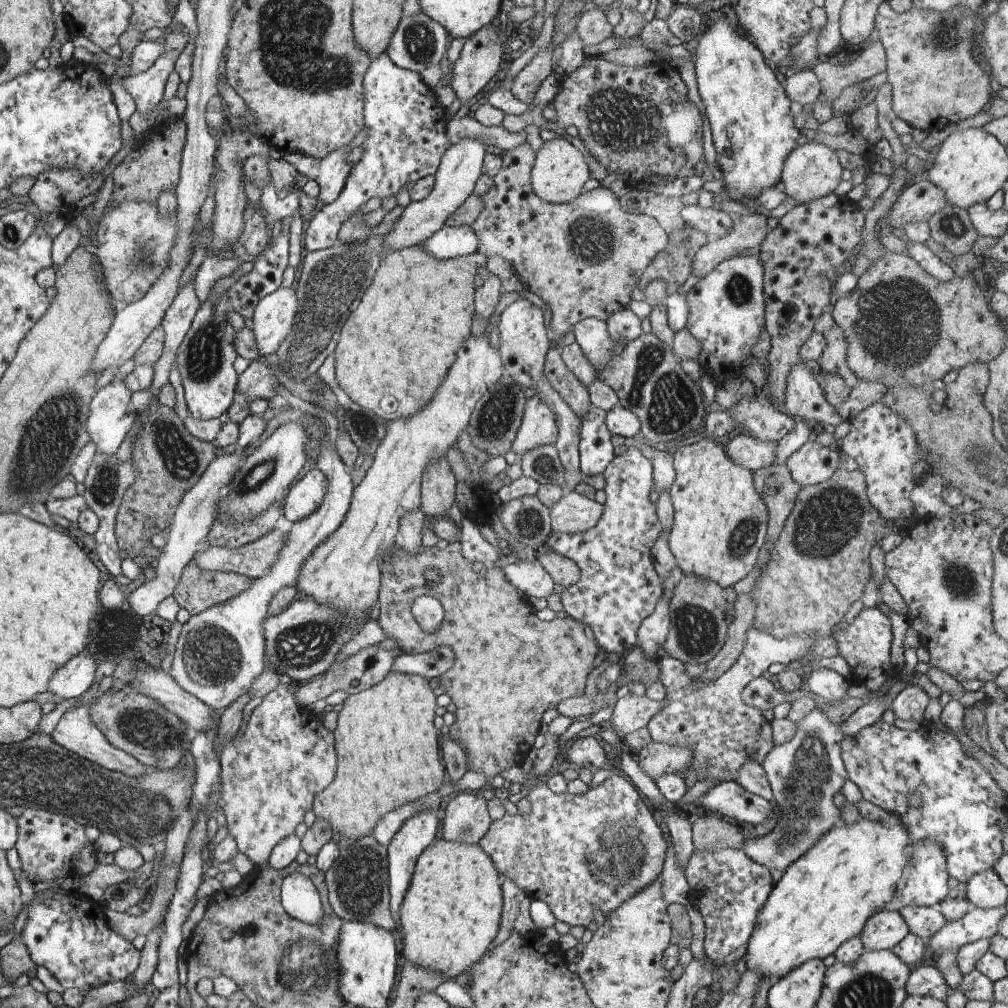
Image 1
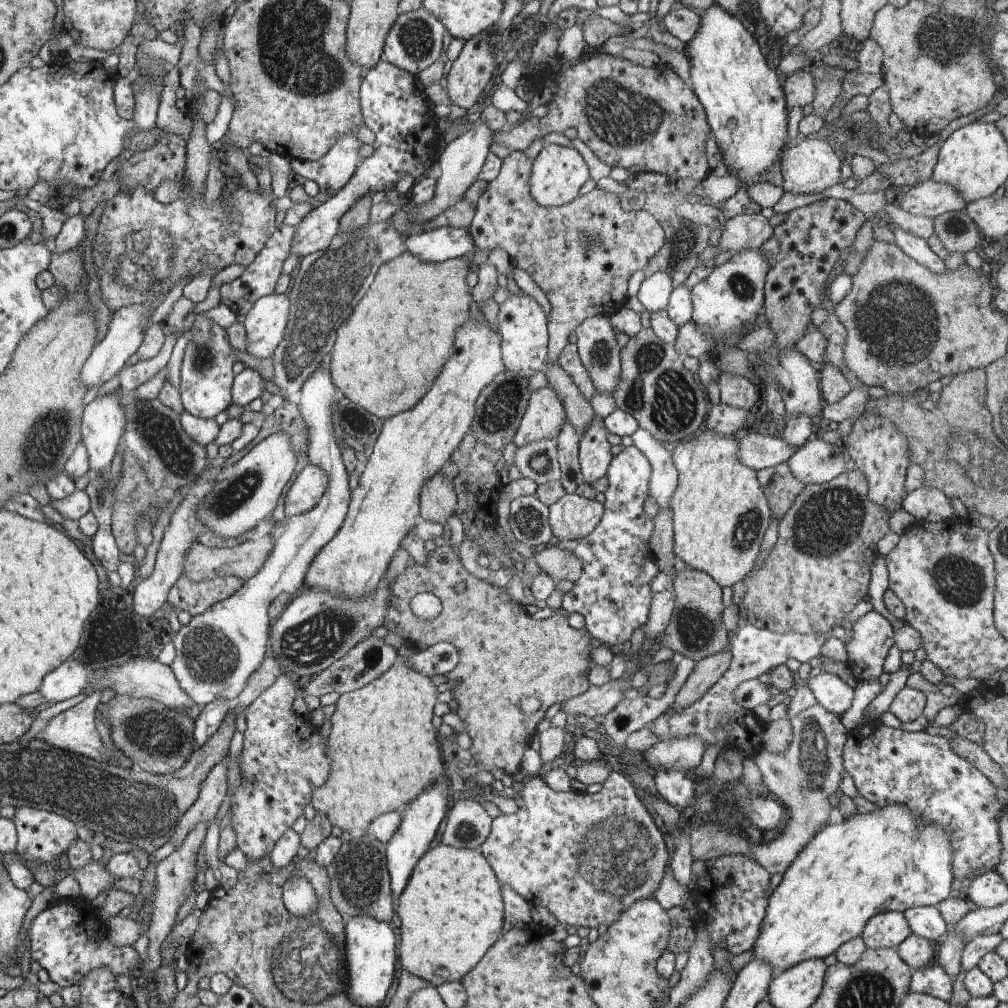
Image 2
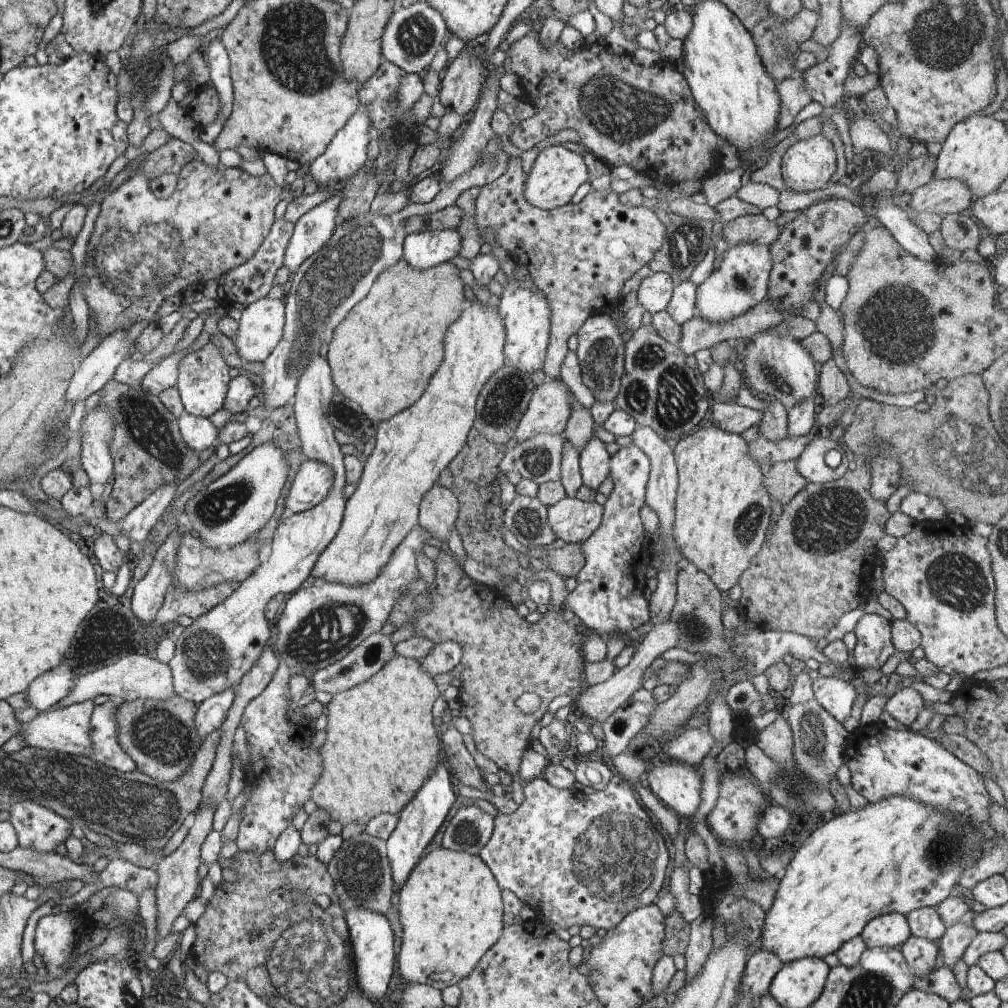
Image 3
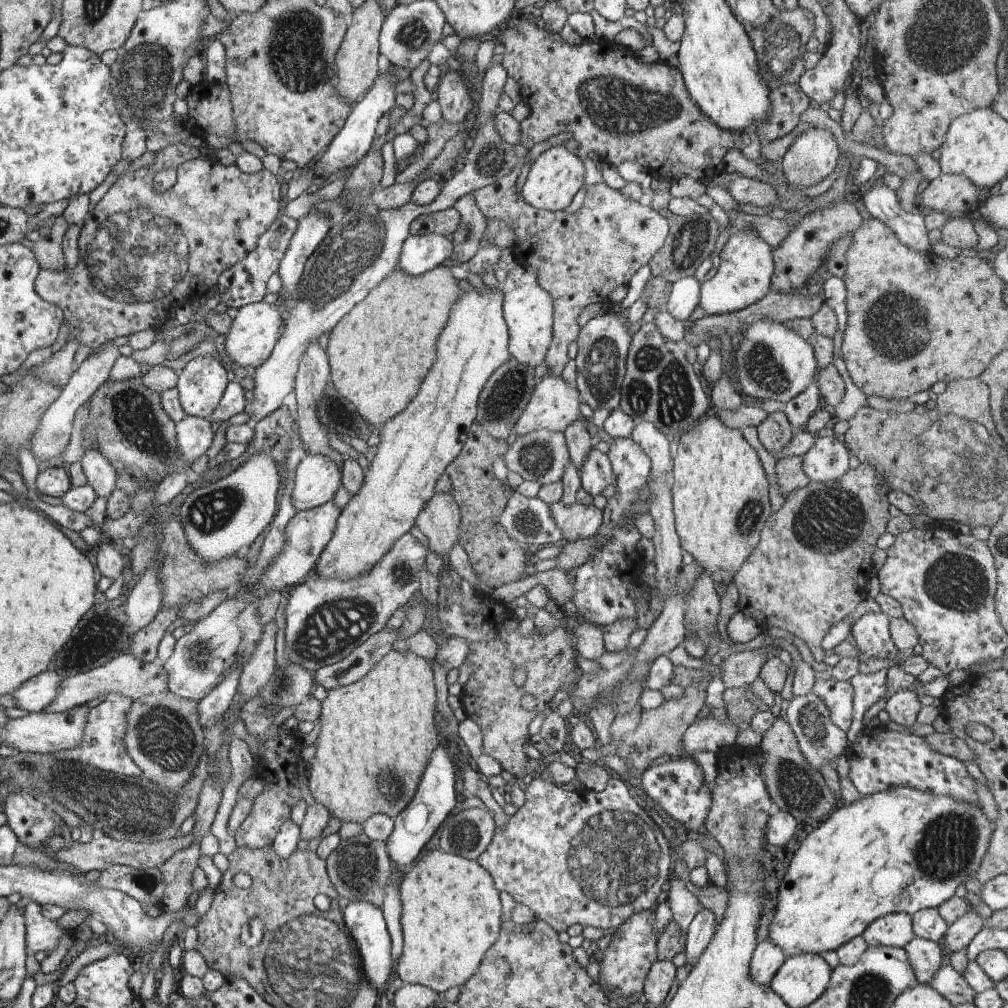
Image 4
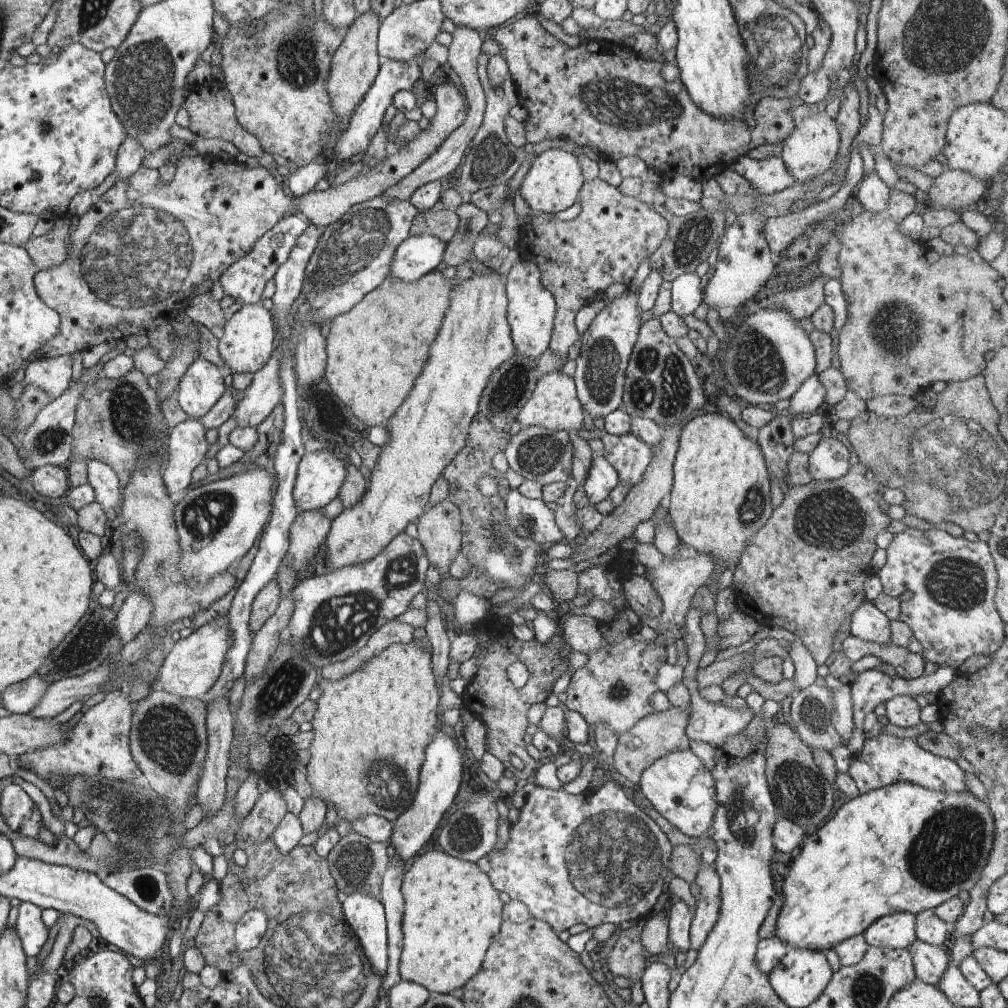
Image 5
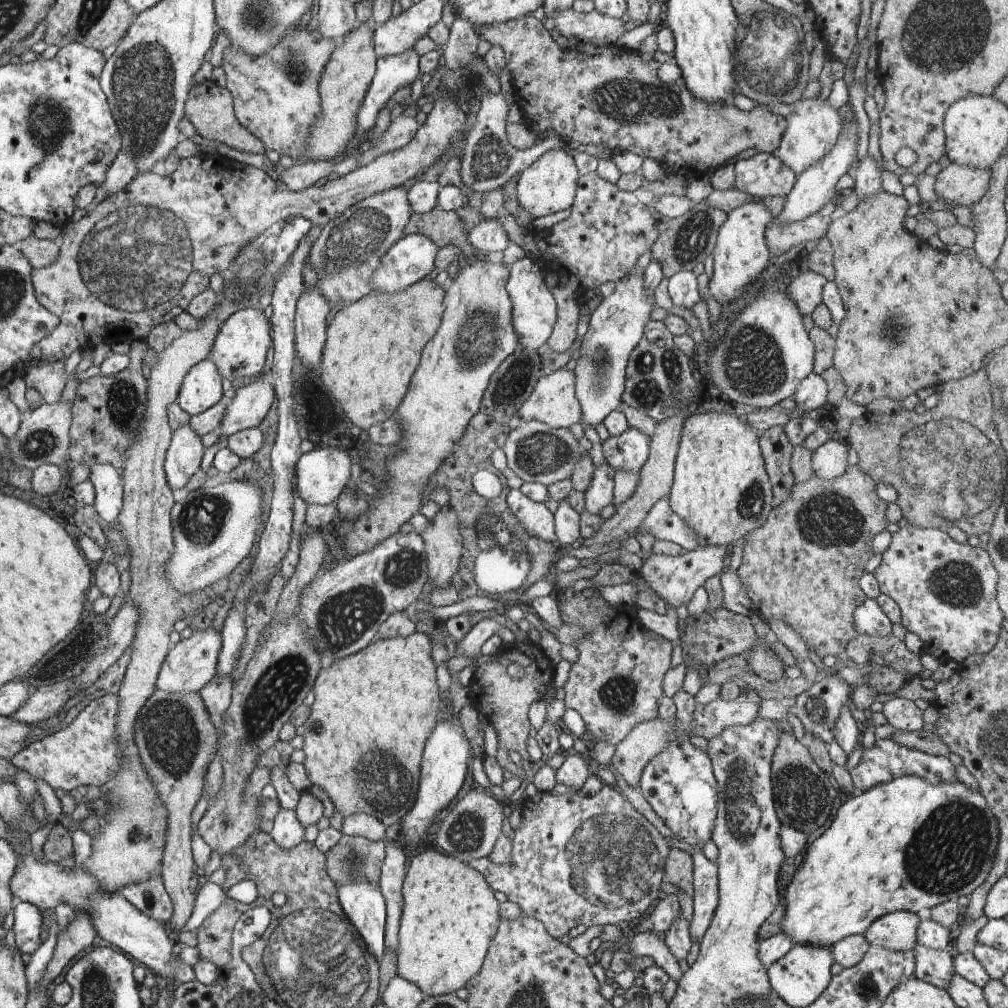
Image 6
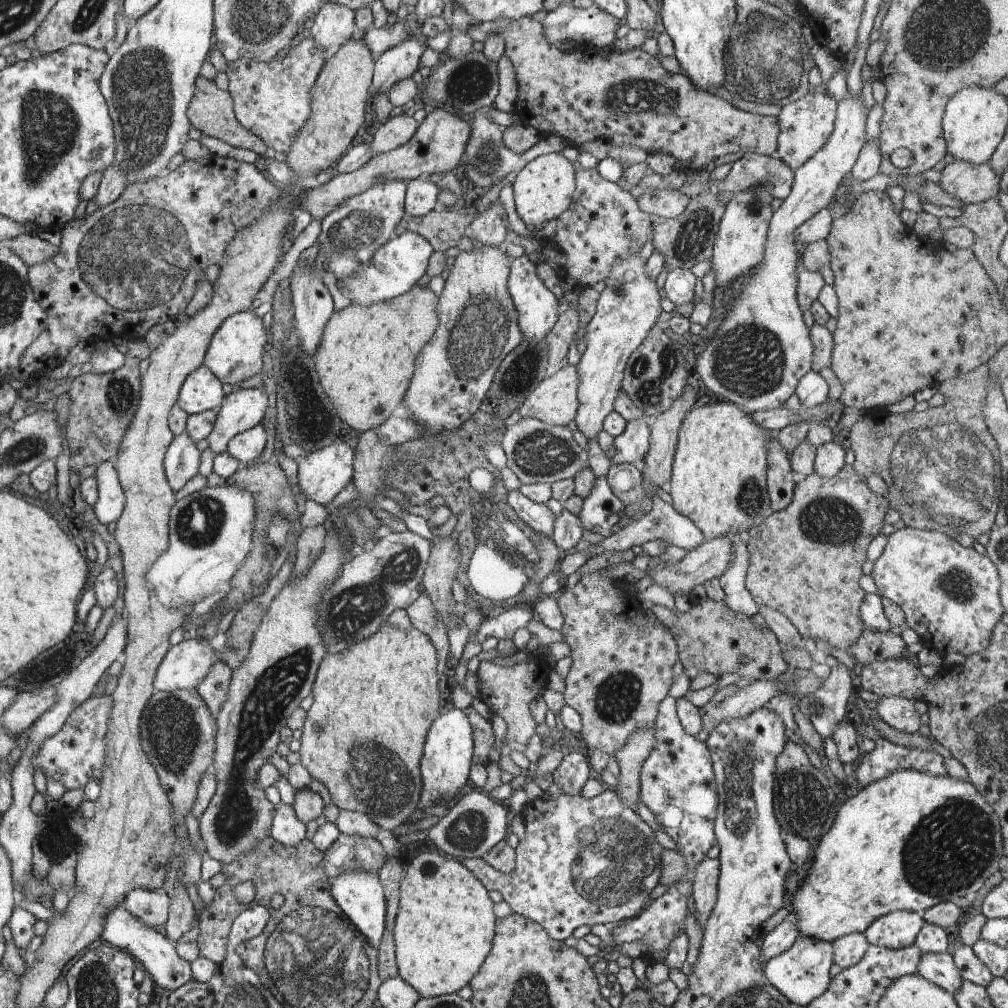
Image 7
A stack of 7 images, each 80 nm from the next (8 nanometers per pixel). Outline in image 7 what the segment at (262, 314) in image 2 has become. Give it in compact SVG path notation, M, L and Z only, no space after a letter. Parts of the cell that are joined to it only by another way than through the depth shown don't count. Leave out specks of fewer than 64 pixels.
M250 309L236 313L215 332L215 336L207 348L204 366L211 368L212 372L215 372L215 375L224 381L224 384L238 384L262 370L262 356L265 356L266 342L268 342L268 332L262 324L261 317Z

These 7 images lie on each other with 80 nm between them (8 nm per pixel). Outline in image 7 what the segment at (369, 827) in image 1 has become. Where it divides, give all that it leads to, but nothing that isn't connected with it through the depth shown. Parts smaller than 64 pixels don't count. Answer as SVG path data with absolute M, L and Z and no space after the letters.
M384 622L378 632L348 650L344 664L348 666L340 672L338 658L328 656L324 668L318 670L311 691L314 703L301 728L301 763L314 780L328 788L340 811L365 814L383 830L392 831L400 824L409 824L418 806L423 746L432 723L440 715L436 649L430 638L415 627L404 631Z

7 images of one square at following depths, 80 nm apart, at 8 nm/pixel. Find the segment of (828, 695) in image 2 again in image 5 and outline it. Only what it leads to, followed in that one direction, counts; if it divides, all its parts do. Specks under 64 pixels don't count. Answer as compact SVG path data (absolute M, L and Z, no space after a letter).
M826 678L822 681L832 693L833 711L831 723L836 732L842 738L842 744L847 746L849 738L852 736L855 724L852 721L853 700L851 697L851 685L843 684L838 679Z

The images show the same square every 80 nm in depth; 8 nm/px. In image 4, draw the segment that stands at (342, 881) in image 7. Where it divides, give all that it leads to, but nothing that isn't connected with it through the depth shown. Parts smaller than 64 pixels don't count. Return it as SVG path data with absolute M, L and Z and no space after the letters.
M350 901L344 910L344 922L351 929L356 944L359 944L360 956L363 957L364 976L367 976L368 984L379 991L380 988L384 988L392 972L391 936L386 928L383 910L368 901Z

